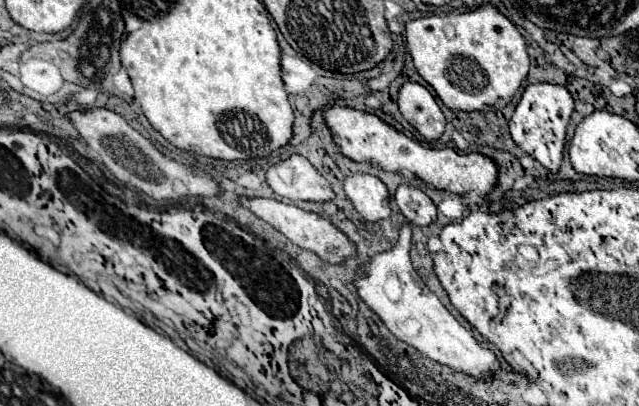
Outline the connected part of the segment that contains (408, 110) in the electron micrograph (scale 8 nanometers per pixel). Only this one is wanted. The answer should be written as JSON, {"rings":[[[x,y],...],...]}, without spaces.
{"rings":[[[405,83],[397,99],[399,111],[409,125],[413,125],[425,139],[439,139],[445,131],[445,115],[435,97],[419,83]]]}

